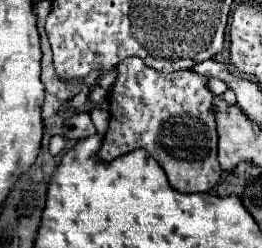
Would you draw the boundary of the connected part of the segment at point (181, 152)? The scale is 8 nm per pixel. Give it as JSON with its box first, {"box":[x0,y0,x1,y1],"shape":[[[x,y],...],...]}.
{"box":[98,58,220,192],"shape":[[[126,58],[116,66],[116,80],[108,92],[110,126],[98,156],[106,162],[144,148],[166,172],[168,182],[178,192],[208,192],[220,180],[216,160],[216,112],[212,102],[216,94],[208,88],[208,78],[192,72],[158,72],[140,58]]]}

